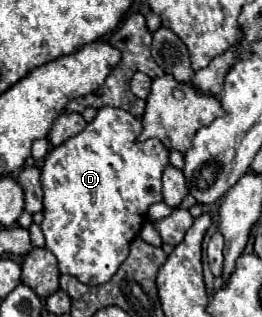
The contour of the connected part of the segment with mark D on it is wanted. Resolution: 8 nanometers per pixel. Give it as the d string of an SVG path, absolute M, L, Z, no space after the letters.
M104 106L80 134L46 154L42 166L44 220L40 228L46 238L46 248L58 258L60 274L70 274L88 286L108 282L128 258L130 242L140 234L148 220L148 208L162 202L162 172L168 164L170 150L158 138L138 142L136 138L140 132L142 122L136 116L122 108Z

